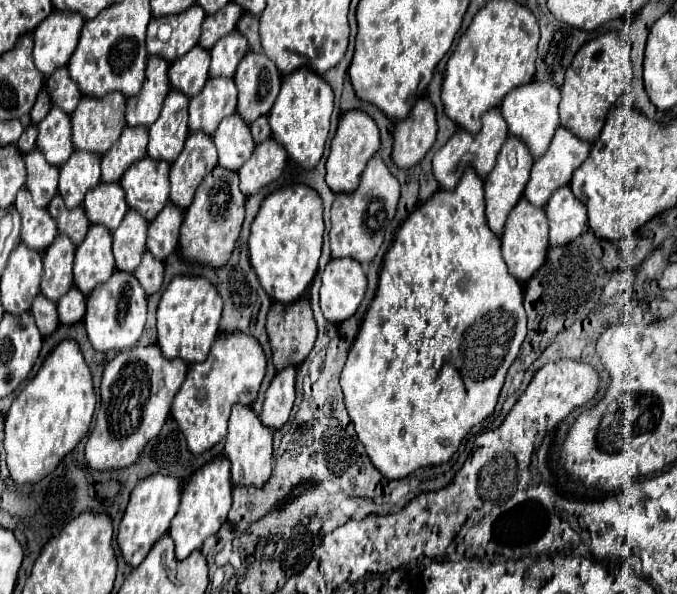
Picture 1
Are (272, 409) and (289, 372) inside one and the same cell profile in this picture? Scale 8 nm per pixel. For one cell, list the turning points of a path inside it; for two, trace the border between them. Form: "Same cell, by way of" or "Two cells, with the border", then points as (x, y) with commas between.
Same cell, by way of (276, 383)

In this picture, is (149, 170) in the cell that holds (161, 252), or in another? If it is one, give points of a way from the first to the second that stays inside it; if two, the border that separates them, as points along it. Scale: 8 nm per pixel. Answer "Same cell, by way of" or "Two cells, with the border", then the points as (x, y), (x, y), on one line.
Two cells, with the border (148, 222), (153, 221), (153, 219), (157, 217), (157, 215), (163, 210), (163, 207), (165, 207), (165, 205), (167, 205), (168, 202), (170, 202)

